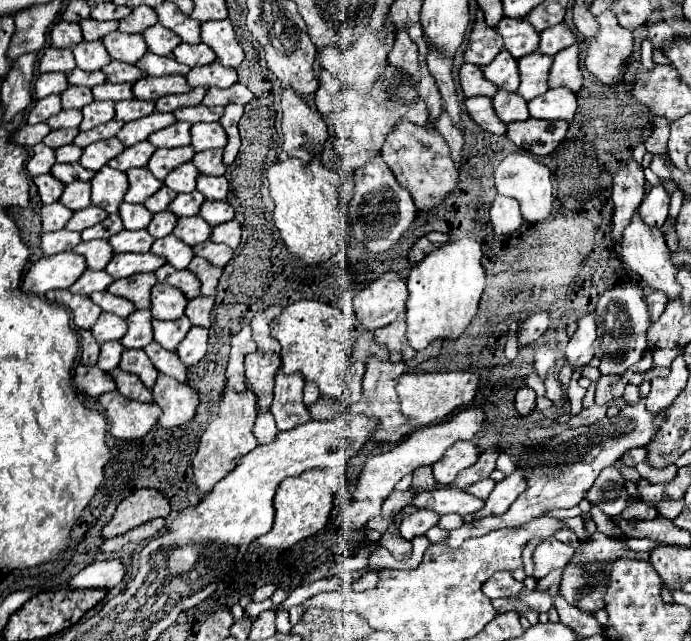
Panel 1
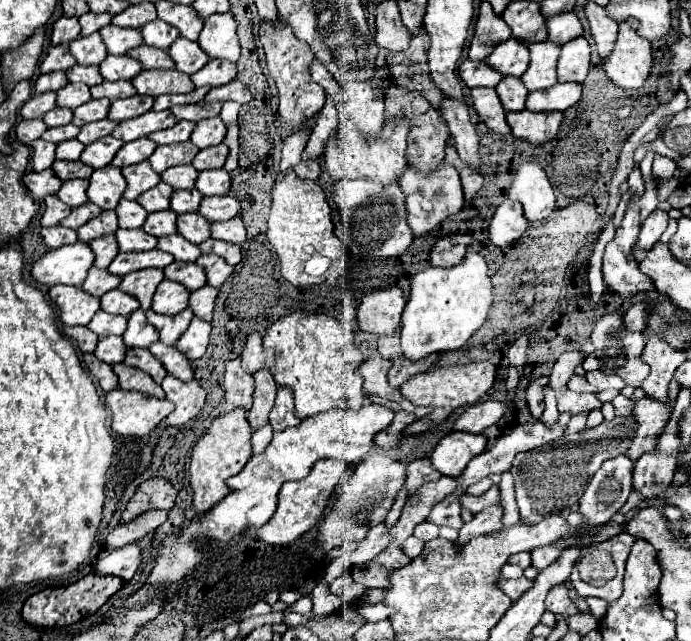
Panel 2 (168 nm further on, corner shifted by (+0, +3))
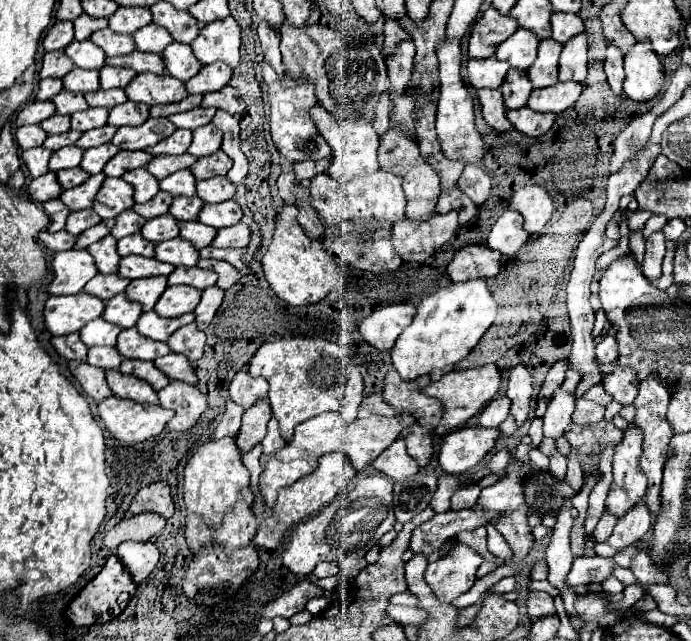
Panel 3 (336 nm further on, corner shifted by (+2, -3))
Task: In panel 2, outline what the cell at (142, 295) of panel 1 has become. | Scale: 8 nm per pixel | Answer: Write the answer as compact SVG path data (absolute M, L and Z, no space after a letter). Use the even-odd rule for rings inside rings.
M142 269L138 273L128 273L126 277L122 277L118 289L136 297L142 309L150 309L154 291L162 279L164 279L162 269Z

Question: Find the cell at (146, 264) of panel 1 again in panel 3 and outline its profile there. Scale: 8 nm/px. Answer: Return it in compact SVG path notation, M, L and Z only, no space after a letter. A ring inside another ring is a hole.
M130 255L120 261L118 275L128 277L128 279L140 279L140 277L154 277L154 275L170 275L172 271L174 271L174 265L170 265L170 263Z

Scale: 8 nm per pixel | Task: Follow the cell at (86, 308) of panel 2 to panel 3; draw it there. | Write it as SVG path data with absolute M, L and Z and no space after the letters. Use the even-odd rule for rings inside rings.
M84 291L76 295L50 297L44 305L46 329L52 335L68 335L80 331L88 321L100 317L104 307L104 301Z

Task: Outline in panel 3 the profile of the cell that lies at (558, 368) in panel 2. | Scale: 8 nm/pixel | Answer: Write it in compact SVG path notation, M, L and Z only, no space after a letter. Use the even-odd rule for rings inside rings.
M562 389L548 403L548 411L544 419L544 437L560 439L570 431L570 417L574 413L574 395Z

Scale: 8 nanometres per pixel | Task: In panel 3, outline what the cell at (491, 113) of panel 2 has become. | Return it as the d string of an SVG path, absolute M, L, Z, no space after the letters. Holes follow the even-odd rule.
M480 89L478 99L482 105L482 115L490 127L494 127L498 131L512 129L510 121L506 119L506 107L504 107L500 89Z

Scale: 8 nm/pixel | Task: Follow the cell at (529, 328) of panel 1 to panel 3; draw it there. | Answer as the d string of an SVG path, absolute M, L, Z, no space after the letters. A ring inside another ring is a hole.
M518 365L510 371L506 395L512 399L510 415L516 419L516 425L520 427L522 423L528 421L532 401L532 375L524 365Z

